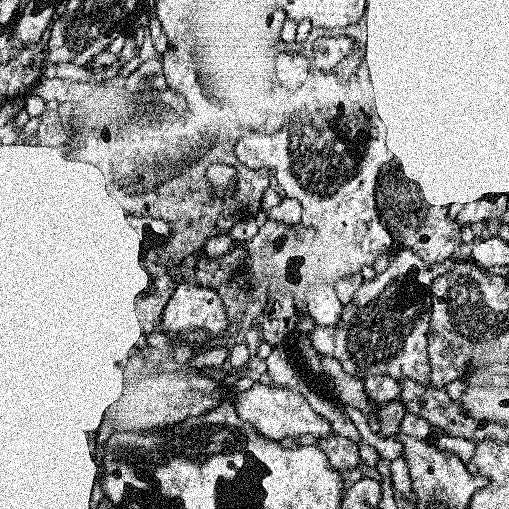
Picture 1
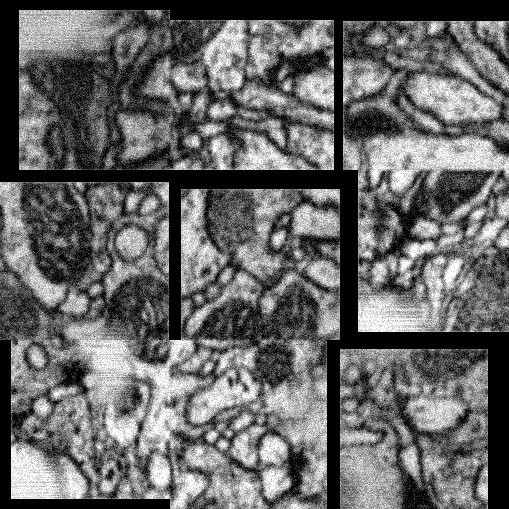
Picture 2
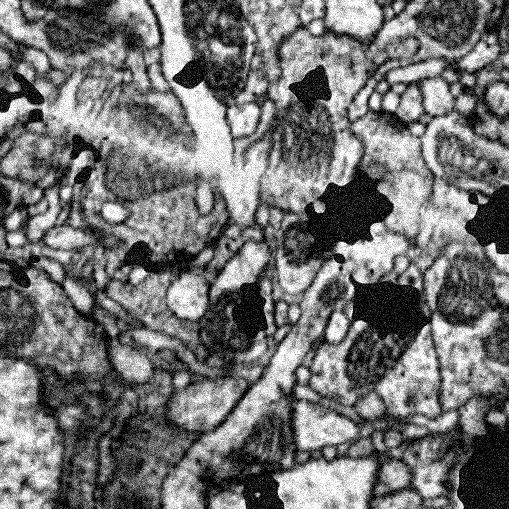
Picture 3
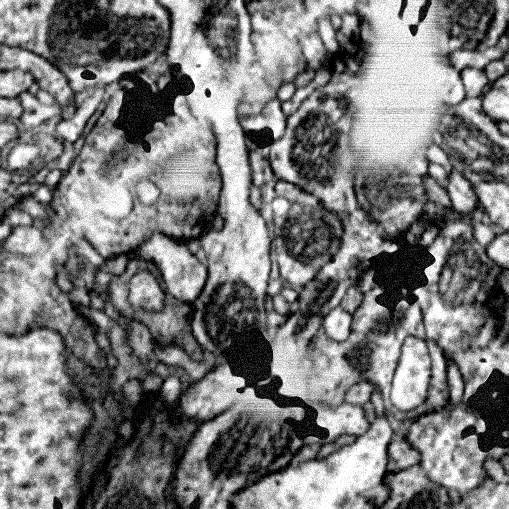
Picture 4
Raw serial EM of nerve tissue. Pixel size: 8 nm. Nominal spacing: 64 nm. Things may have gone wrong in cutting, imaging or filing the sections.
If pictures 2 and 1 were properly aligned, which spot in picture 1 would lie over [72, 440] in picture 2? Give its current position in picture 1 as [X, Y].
[243, 280]

